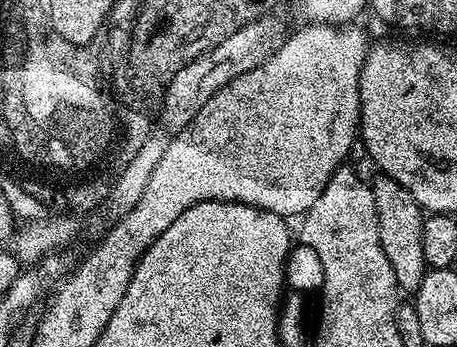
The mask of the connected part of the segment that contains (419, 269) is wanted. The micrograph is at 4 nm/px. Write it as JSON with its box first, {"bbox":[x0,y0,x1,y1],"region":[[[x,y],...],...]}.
{"bbox":[371,174,427,292],"region":[[[382,174],[376,177],[375,180],[372,179],[371,189],[374,192],[374,205],[378,208],[378,233],[382,249],[393,268],[396,287],[402,291],[405,289],[415,292],[427,271],[421,243],[424,211],[405,186]]]}

